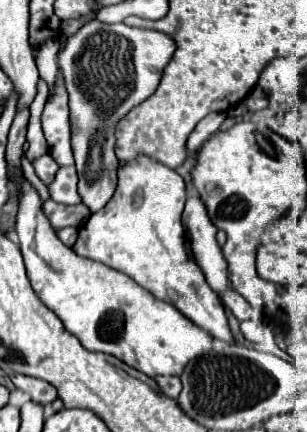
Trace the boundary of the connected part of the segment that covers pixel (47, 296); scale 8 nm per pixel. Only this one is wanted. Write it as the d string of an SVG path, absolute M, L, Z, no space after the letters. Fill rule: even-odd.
M26 180L20 182L20 188L22 188L22 196L20 196L20 210L16 216L16 236L18 236L20 252L24 256L24 264L26 264L26 272L32 282L32 288L38 294L38 298L52 312L56 312L56 316L62 320L66 330L74 334L86 350L112 354L124 364L140 370L142 374L150 378L180 376L188 360L210 352L212 336L208 336L208 332L204 332L202 328L196 328L196 324L184 318L182 312L178 312L178 308L154 298L148 290L140 288L132 278L122 276L120 272L114 272L100 262L76 256L72 248L66 248L56 238L54 228L48 224L46 216L42 214L42 208L40 208L42 200L38 192Z

